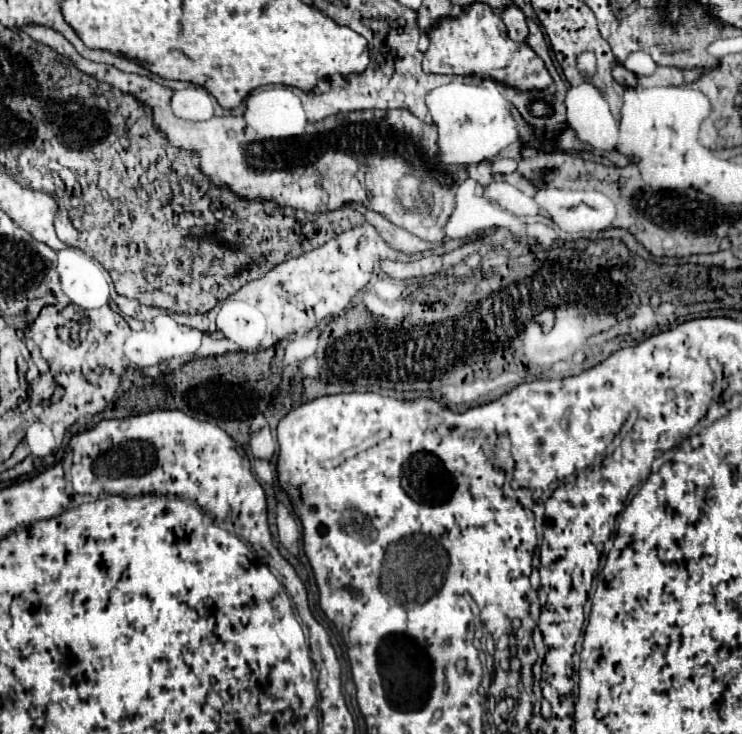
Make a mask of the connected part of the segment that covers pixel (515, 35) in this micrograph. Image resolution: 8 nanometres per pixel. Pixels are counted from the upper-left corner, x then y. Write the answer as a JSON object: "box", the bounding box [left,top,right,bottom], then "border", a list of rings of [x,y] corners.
{"box":[503,6,529,42],"border":[[[517,6],[509,8],[509,12],[505,12],[503,22],[505,22],[507,30],[509,30],[509,38],[511,40],[515,40],[515,42],[527,42],[527,36],[529,36],[527,18],[525,18],[525,14]]]}

